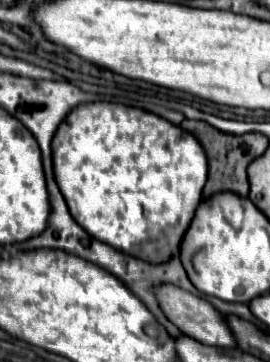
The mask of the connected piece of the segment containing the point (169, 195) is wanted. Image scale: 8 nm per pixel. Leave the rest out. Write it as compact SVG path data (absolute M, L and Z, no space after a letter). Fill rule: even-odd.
M110 102L82 104L72 110L56 130L52 160L60 192L66 204L70 204L74 220L88 234L148 264L166 264L180 256L182 238L202 202L202 190L208 180L208 158L190 132L142 108Z

